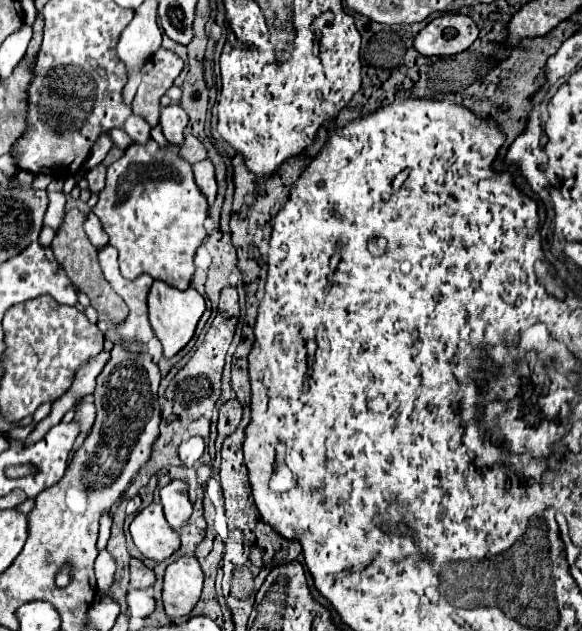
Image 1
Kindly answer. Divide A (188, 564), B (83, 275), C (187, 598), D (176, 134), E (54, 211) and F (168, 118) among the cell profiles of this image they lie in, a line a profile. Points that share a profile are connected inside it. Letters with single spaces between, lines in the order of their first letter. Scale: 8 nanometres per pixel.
A C
B
D F
E

